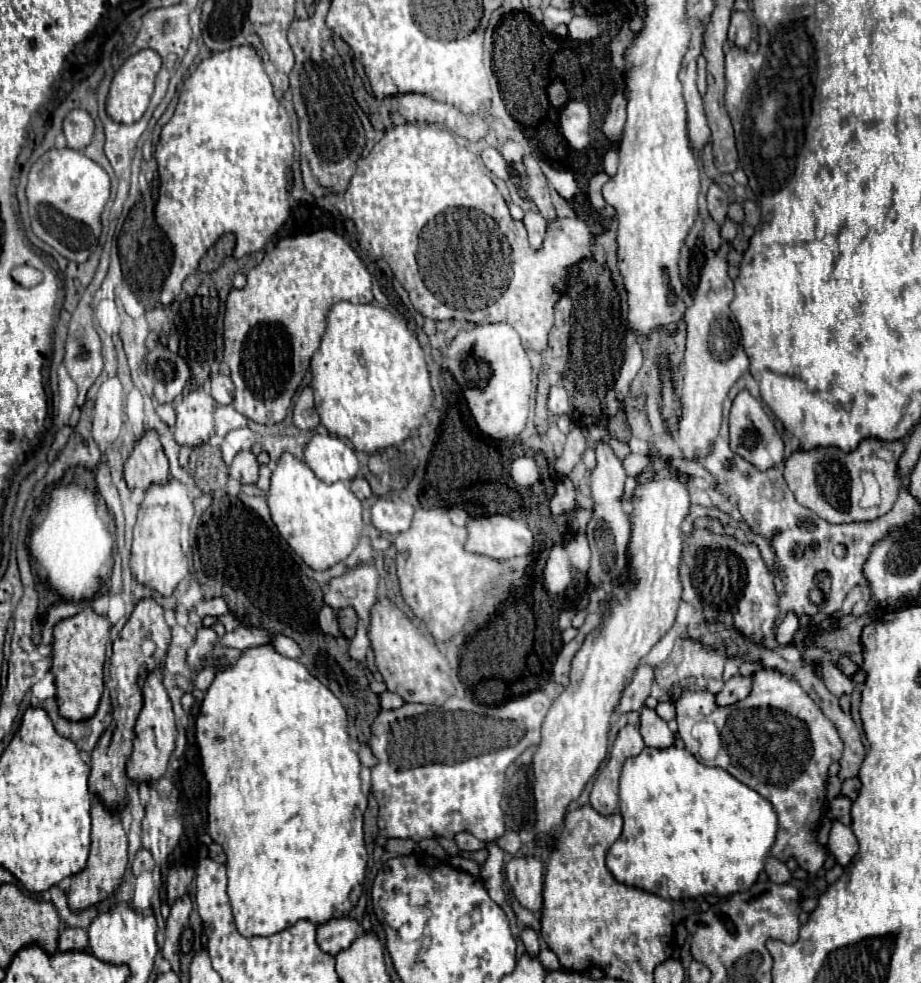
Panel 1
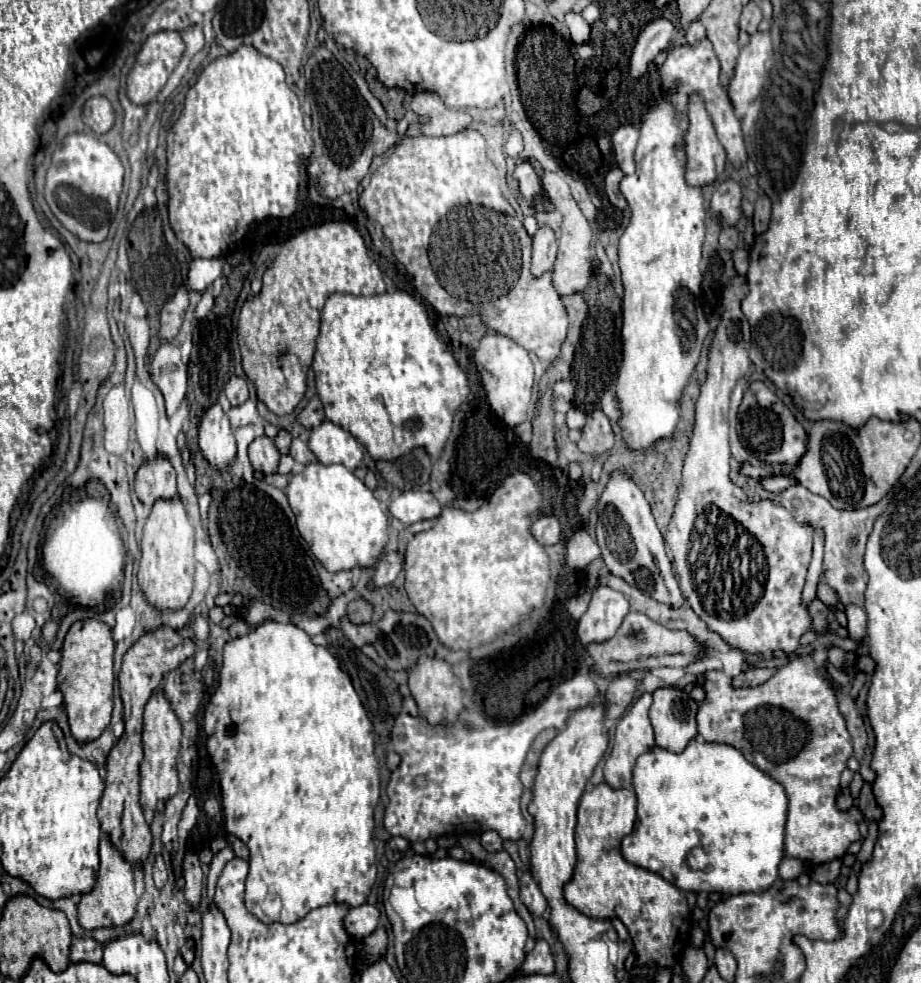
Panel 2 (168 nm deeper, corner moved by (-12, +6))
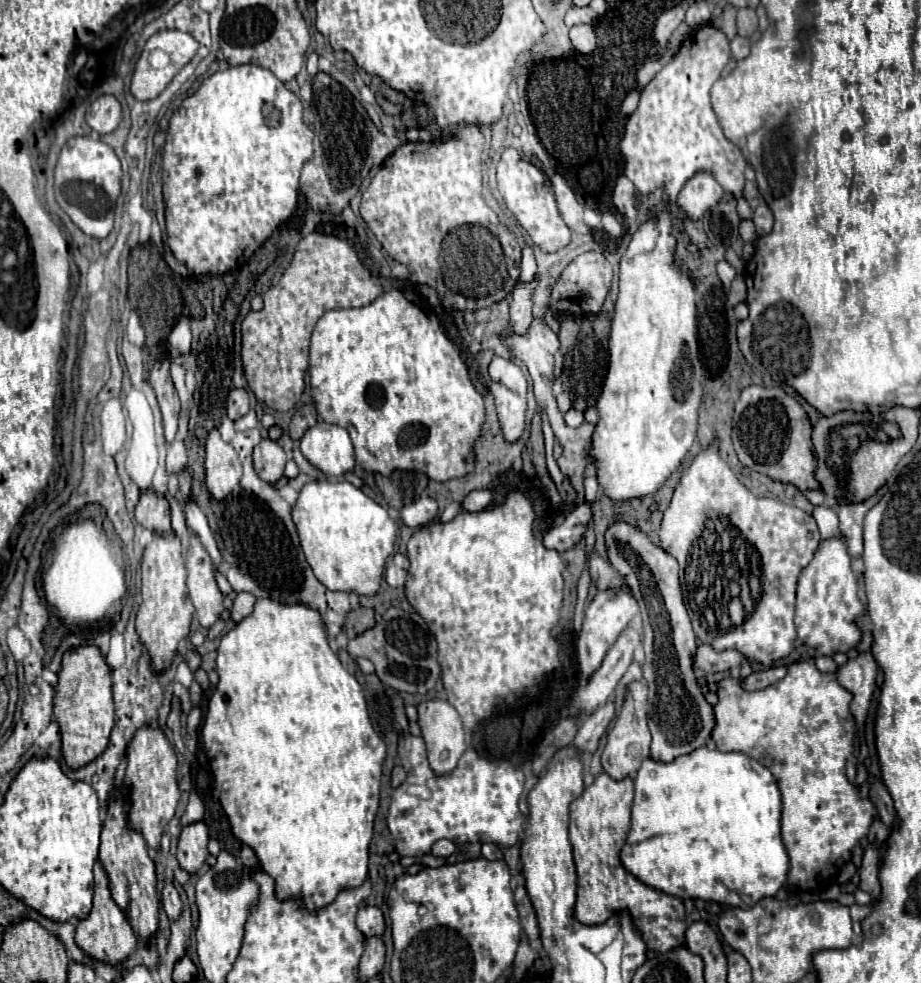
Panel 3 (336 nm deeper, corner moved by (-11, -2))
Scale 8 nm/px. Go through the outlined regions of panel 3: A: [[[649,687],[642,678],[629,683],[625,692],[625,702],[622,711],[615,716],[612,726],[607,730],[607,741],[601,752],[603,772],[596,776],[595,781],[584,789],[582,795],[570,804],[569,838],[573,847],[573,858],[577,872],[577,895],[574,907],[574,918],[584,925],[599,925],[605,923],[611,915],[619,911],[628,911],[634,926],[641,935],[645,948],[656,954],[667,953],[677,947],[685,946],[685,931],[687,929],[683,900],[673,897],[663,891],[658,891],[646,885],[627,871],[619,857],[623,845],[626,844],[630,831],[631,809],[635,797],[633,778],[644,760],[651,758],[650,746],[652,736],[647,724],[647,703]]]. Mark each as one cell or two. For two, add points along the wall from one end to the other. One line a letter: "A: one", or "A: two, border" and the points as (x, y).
A: two, border (602, 772), (605, 772), (615, 780), (620, 780), (626, 776), (632, 778)

